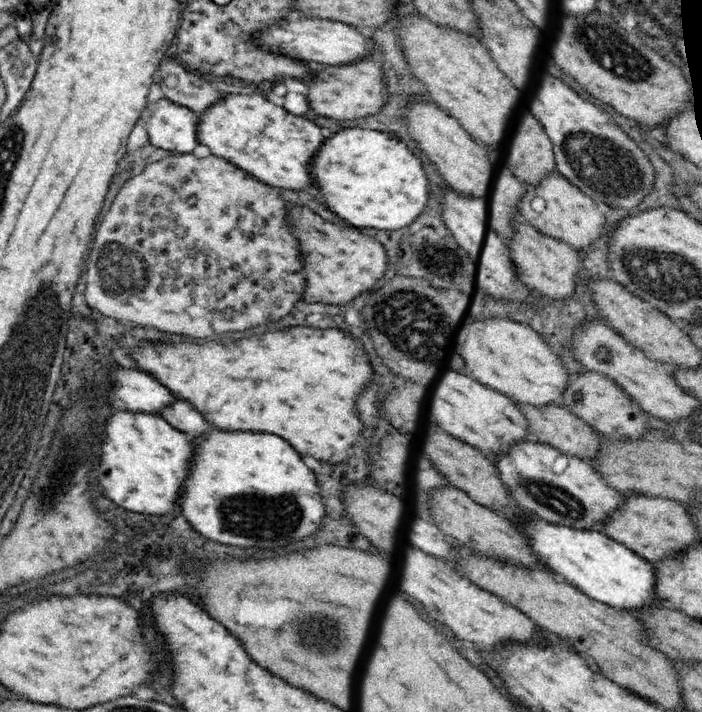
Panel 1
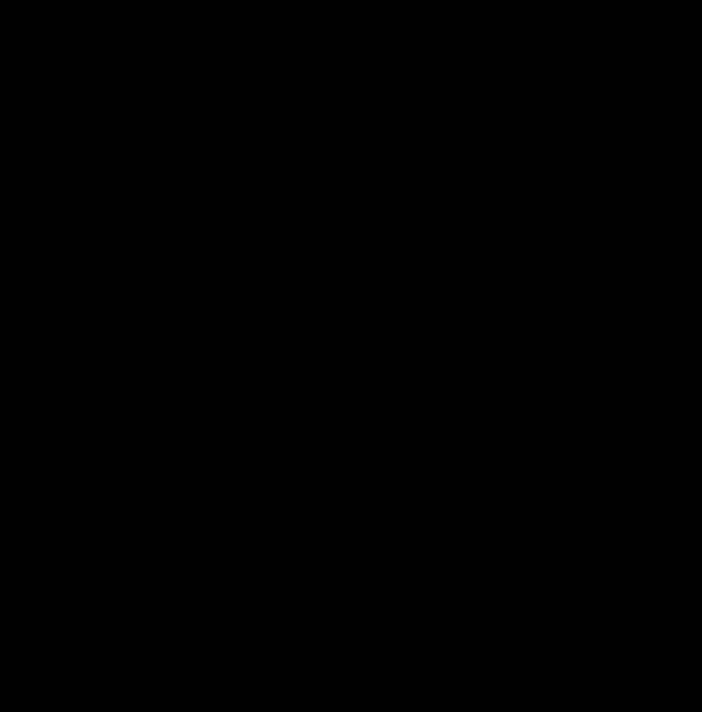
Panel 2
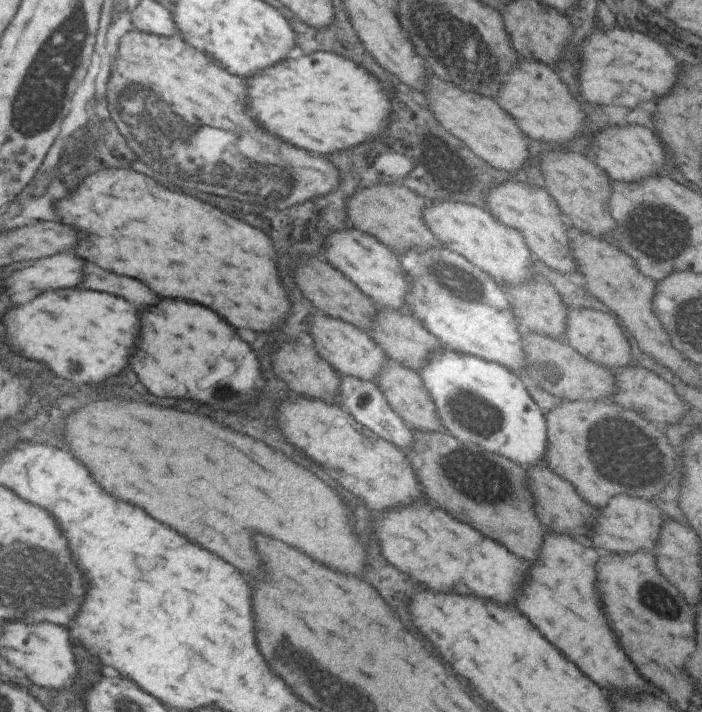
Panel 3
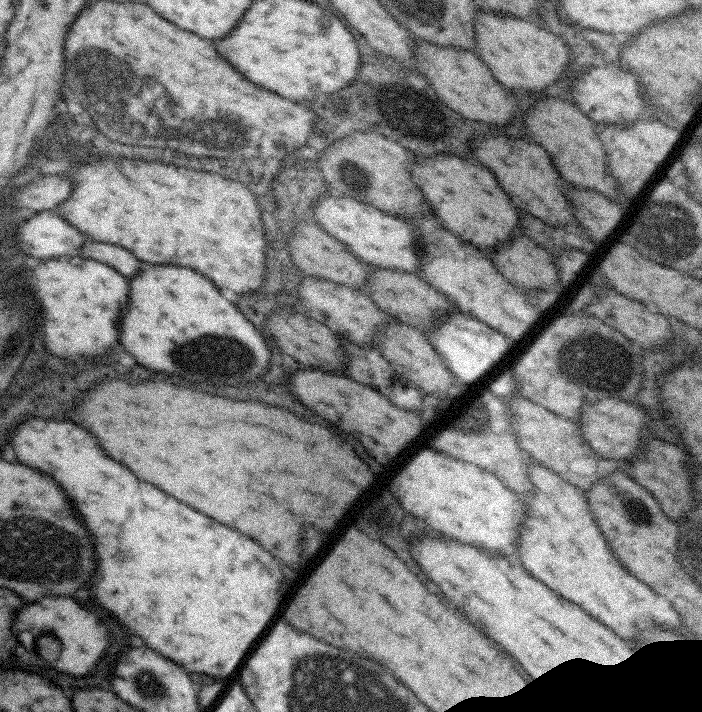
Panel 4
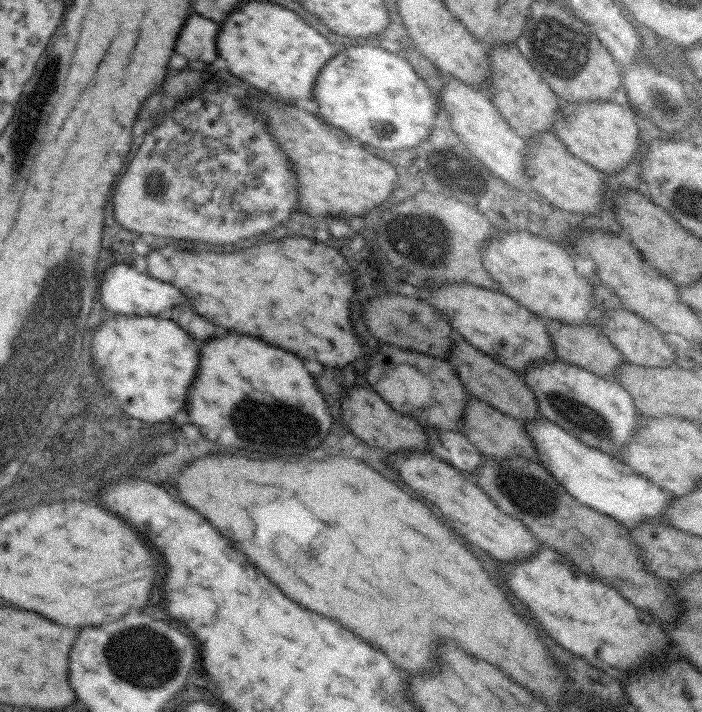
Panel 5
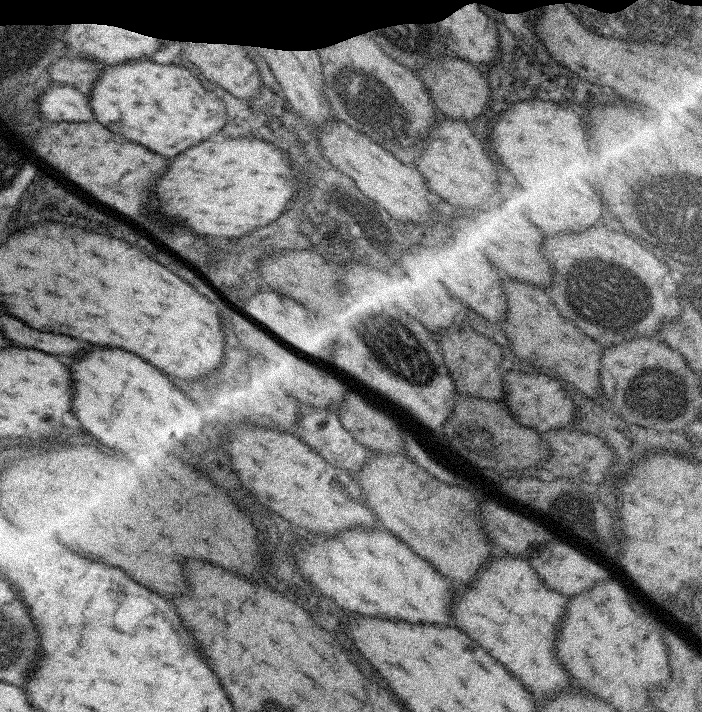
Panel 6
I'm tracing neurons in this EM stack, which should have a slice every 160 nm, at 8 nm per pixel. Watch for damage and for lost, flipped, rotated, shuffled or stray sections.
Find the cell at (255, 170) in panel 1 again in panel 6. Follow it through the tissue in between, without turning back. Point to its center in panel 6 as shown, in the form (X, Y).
(160, 106)

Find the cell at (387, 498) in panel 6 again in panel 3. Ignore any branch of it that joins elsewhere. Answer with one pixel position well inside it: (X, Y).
(478, 487)

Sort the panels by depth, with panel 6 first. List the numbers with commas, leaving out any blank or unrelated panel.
6, 3, 4, 5, 1

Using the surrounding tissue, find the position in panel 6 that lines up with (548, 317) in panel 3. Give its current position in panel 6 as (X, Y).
(506, 397)

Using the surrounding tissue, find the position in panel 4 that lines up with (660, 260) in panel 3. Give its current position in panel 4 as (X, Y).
(625, 185)

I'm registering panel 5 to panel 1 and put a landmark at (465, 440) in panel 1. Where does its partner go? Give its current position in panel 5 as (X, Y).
(526, 379)

